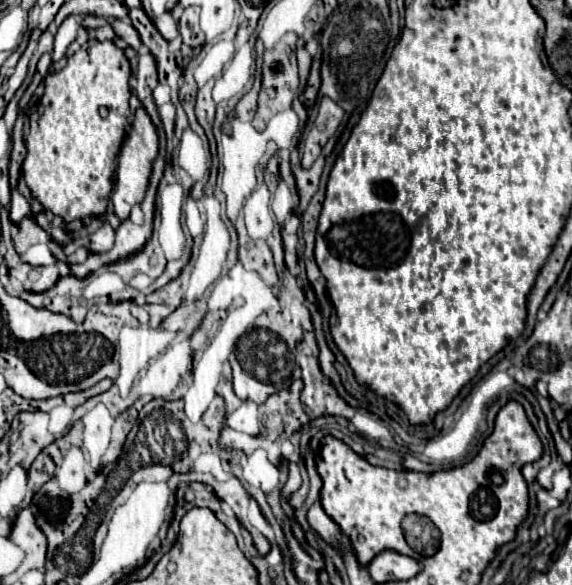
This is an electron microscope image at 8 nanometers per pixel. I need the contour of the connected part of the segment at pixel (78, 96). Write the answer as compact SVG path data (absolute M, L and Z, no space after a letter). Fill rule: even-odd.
M89 40L81 46L81 50L77 50L73 56L67 58L65 68L45 78L45 94L29 114L31 132L25 142L27 156L23 160L25 182L31 188L33 196L39 198L43 208L55 216L63 216L67 224L75 218L103 216L107 210L113 188L111 182L115 170L113 160L125 138L125 122L129 118L129 98L131 98L129 76L131 66L125 56L125 50L117 48L111 40L105 42ZM101 106L109 110L105 118L101 118L99 114Z

